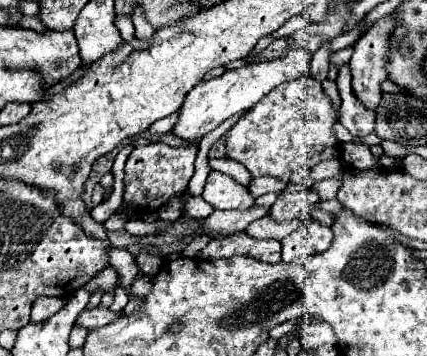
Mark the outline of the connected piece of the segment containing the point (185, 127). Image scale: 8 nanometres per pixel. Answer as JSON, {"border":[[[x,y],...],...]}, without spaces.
{"border":[[[287,50],[277,60],[247,64],[237,70],[229,70],[223,76],[217,76],[209,82],[201,82],[201,86],[195,86],[185,96],[185,102],[179,108],[179,122],[173,128],[175,136],[185,138],[185,140],[195,140],[195,138],[209,134],[213,128],[217,128],[229,116],[253,108],[275,86],[295,80],[295,78],[301,78],[301,76],[307,76],[311,70],[311,60],[313,60],[313,54],[309,54],[307,50]]]}

